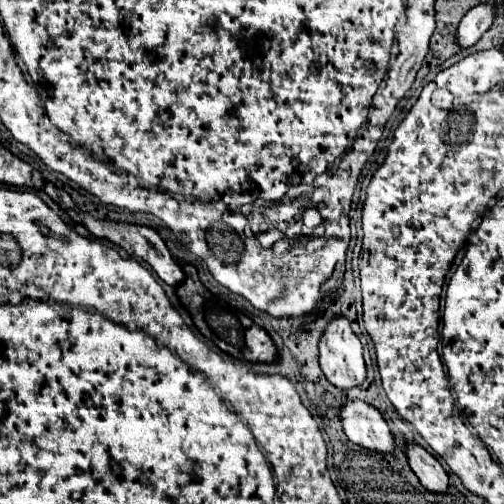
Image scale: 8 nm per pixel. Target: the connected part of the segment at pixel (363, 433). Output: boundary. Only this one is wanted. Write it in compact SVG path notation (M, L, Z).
M360 399L346 401L338 407L338 417L342 421L346 437L352 443L380 453L394 451L394 437L390 433L390 427L376 407Z

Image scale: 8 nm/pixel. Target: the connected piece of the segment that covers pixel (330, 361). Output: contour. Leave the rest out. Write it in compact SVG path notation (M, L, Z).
M334 317L318 343L320 367L326 379L338 389L358 387L366 379L362 343L352 333L346 317Z

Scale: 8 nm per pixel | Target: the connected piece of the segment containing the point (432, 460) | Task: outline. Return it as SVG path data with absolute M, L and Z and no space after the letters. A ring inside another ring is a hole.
M414 441L406 443L406 457L410 463L410 469L414 469L416 477L422 481L426 489L432 493L442 493L448 489L448 475L438 463L434 455L430 455L424 447L416 445Z

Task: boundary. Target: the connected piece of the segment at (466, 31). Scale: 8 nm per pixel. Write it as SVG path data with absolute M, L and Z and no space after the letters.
M482 3L474 9L470 9L460 25L458 25L458 31L456 31L456 43L460 49L466 49L466 47L472 47L478 43L478 39L490 29L494 21L494 7L490 3Z

